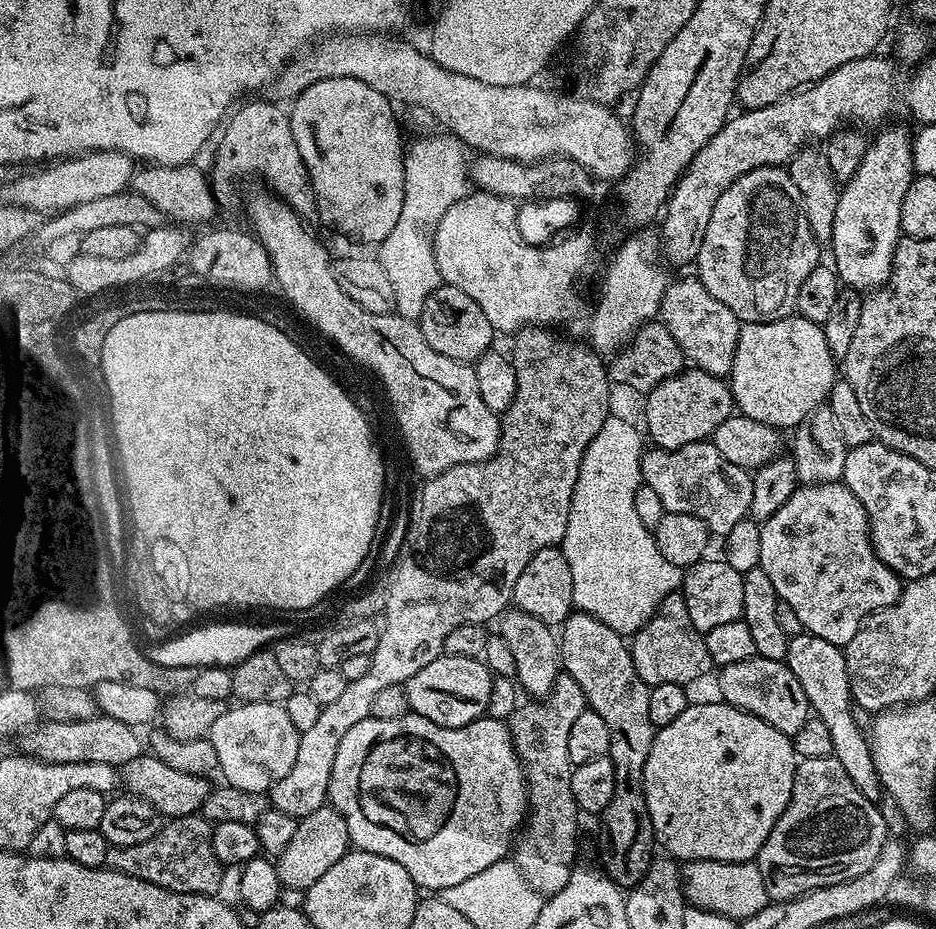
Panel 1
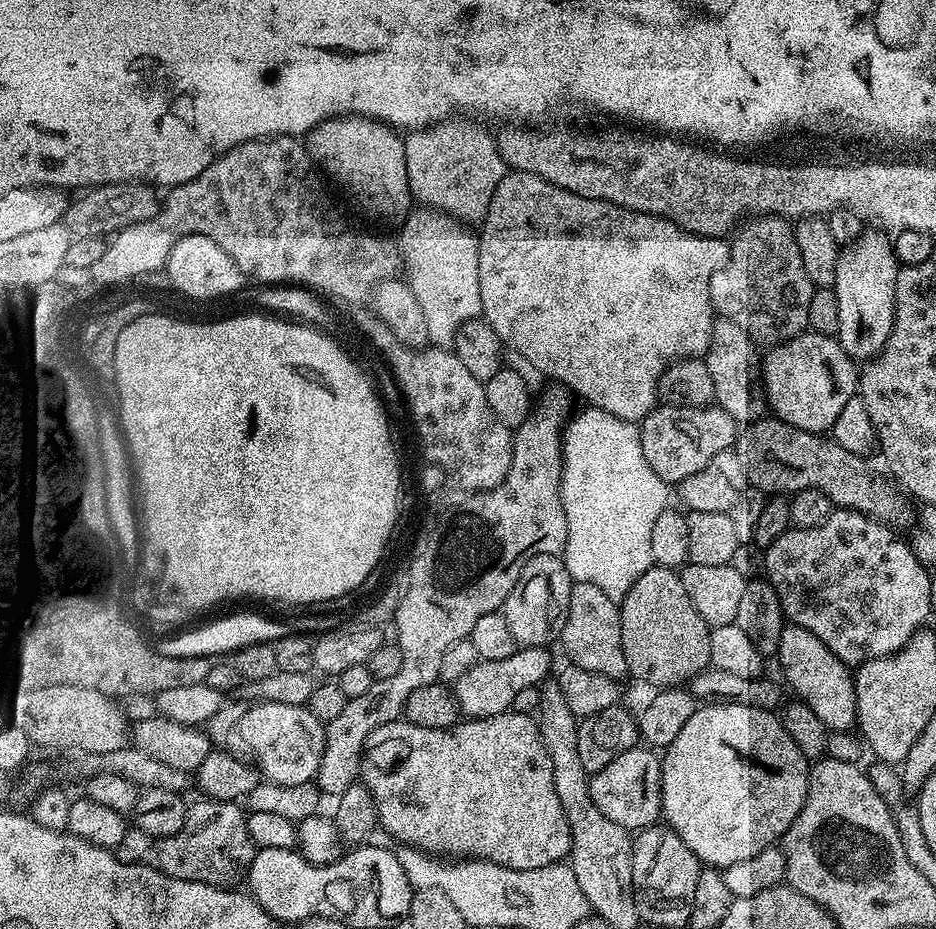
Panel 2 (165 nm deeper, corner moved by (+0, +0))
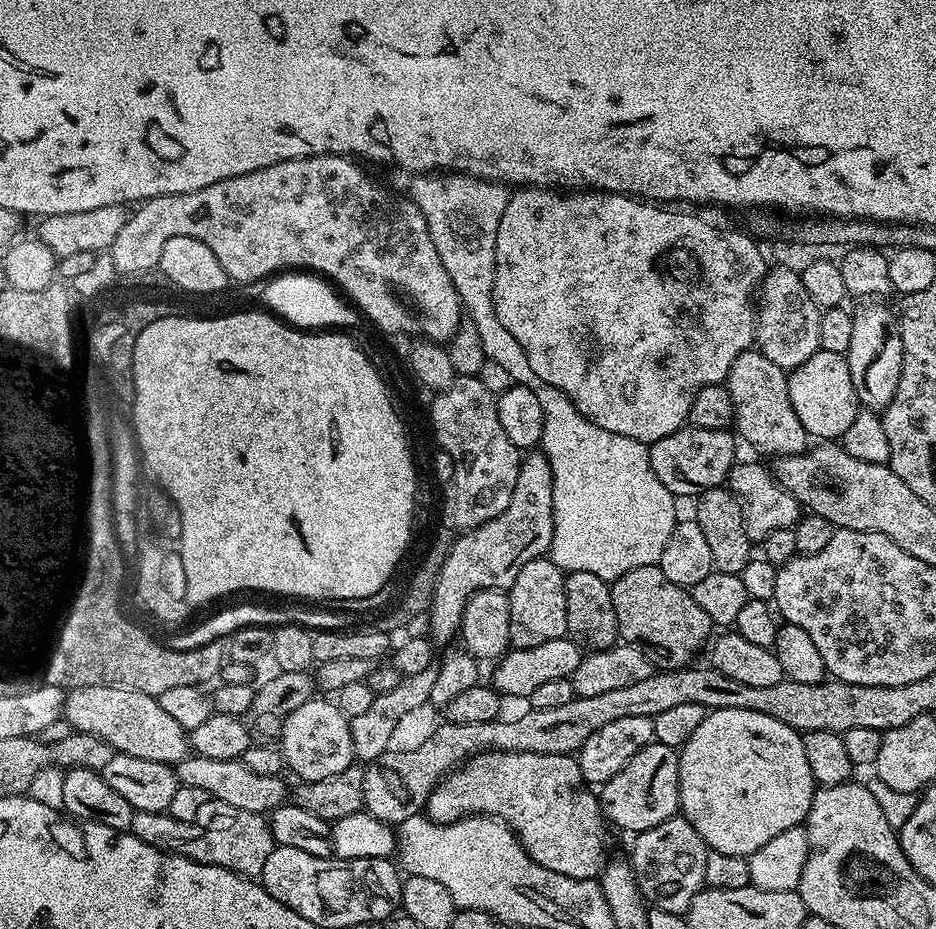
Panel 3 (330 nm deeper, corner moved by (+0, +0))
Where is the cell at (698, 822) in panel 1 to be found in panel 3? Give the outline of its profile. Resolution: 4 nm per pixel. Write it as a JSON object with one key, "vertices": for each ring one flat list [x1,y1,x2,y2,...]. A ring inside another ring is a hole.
{"vertices":[[717,708,709,711,704,717,698,730,690,734,690,738,685,742,684,747,679,749,680,753,680,812,685,820,698,830,698,834,704,839,705,844,714,852,722,854,734,854,735,856,750,857,770,838,778,838,782,830,801,827,807,821,808,811,812,805,812,793,816,791,818,785,810,774,810,762,806,762,806,746,801,733,794,731,786,722,778,722,778,718,770,718,770,714,758,714,758,710,734,710,733,708]]}

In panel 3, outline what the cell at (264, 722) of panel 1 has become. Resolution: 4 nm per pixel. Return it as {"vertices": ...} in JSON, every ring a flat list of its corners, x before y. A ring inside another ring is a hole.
{"vertices":[[313,698,302,702,285,718,278,733,278,747,284,753,287,771,293,772,301,781,329,779,342,774,354,764,350,721,340,713,335,703,328,698]]}

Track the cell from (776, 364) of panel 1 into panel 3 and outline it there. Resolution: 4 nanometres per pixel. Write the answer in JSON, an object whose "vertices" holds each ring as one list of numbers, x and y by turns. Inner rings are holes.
{"vertices":[[818,351,806,358,797,368,787,373,790,390,790,406,798,414,798,422,808,432,809,437,824,442,839,441,854,422,858,411,858,401,854,382,850,382,850,366,844,356]]}

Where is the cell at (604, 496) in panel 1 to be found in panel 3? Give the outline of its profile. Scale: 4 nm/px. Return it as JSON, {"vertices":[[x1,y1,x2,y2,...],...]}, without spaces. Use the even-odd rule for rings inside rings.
{"vertices":[[463,172,416,174,411,180,412,185,409,186,407,195,426,218,430,238,434,238,434,250,438,250,438,258,442,258,446,274,450,274,452,285,460,295,461,305,466,309,467,317,478,334,478,342,482,342,485,360,498,362,498,366,503,366,510,373,513,384,525,384,527,388,534,390,538,402,542,402,544,425,540,444,544,457,552,467,553,478,554,534,550,559,565,573,589,572,598,574,598,578,609,582,638,566,659,565,662,550,666,550,666,541,678,522,678,500,665,484,658,482,650,466,649,445,634,438,626,438,622,434,614,434,610,430,602,430,602,426,590,422,576,409,574,402,561,388,542,382,542,378,538,378,538,374,530,370,530,362,518,338,514,338,514,334,510,334,510,330,506,330,506,326,498,322,498,314,494,314,492,291,498,222,502,214,506,214,509,189,499,182,480,180,477,176,466,176]]}

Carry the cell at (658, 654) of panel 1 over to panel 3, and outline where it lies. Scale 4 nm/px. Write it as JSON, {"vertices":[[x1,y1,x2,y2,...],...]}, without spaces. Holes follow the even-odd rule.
{"vertices":[[638,566,611,581,610,587,614,614,618,618,619,639,640,648,657,669,671,670,691,665,692,655,704,643,704,647,709,643,714,632,710,614,694,602,689,589,670,582,659,566]]}

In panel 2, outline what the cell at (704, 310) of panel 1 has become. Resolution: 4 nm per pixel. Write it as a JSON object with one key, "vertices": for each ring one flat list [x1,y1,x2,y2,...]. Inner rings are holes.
{"vertices":[[720,318,713,323,712,341,704,364,710,370,710,379,714,382,715,403,730,418,734,418,737,425,747,426,753,420,761,419,766,412,764,399,764,385,762,383,762,356,757,345,748,337,746,330,734,322]]}

